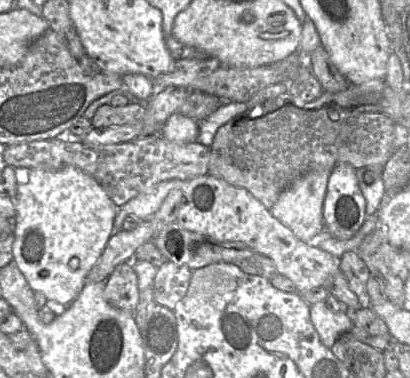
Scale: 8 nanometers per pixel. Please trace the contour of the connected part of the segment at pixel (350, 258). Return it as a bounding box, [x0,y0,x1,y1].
[339,251,371,308]

